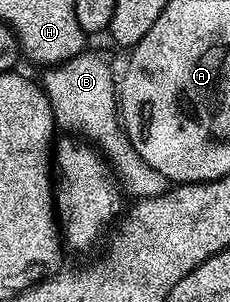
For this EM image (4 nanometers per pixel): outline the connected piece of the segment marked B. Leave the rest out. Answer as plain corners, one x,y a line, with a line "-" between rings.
85,52
74,57
69,62
60,63
58,66
47,67
41,74
40,85
44,89
44,94
50,100
52,114
56,118
56,123
65,131
78,133
81,137
87,138
91,143
97,144
99,149
109,158
113,169
120,174
120,184
123,191
134,195
135,199
156,198
170,188
168,178
162,176
146,164
136,149
130,144
127,134
122,132
118,109
118,88
116,85
116,75
114,76
109,64
100,56

